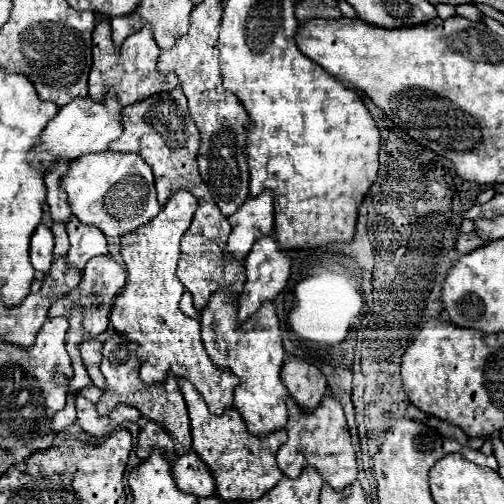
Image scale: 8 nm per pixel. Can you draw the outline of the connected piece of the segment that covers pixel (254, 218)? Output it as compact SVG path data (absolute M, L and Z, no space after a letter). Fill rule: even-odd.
M263 190L259 196L249 196L235 214L229 216L231 236L227 252L235 258L245 258L255 240L273 232L273 192Z

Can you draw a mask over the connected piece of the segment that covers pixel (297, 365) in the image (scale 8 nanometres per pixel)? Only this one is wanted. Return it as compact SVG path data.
M289 356L283 364L281 378L303 410L313 410L327 394L327 380L323 372L303 358Z

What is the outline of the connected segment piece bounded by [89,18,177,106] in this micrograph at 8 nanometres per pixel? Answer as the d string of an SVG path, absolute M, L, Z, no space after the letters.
M101 18L101 22L93 30L93 68L89 72L89 96L101 102L107 88L113 86L119 96L121 106L129 106L151 94L167 92L169 88L177 84L177 76L171 72L169 74L159 72L157 56L159 56L159 46L153 40L153 32L149 24L145 24L139 32L125 38L119 52L115 52L115 46L111 46L109 34L107 34L107 18Z

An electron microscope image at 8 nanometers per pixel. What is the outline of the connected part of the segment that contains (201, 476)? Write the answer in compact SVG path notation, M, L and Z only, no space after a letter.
M189 450L175 460L173 476L183 492L195 494L199 498L215 494L215 478L195 450Z

